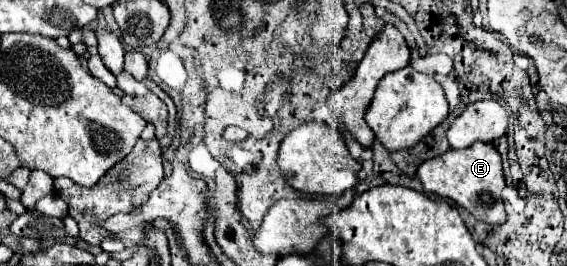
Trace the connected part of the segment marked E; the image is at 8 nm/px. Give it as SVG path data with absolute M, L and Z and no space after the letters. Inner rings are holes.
M475 142L471 148L463 150L447 150L443 156L435 156L425 160L417 168L417 178L423 182L425 192L433 192L441 198L449 198L455 204L467 208L477 220L487 224L503 224L505 208L501 200L501 192L505 188L505 176L501 168L501 156L495 144Z

